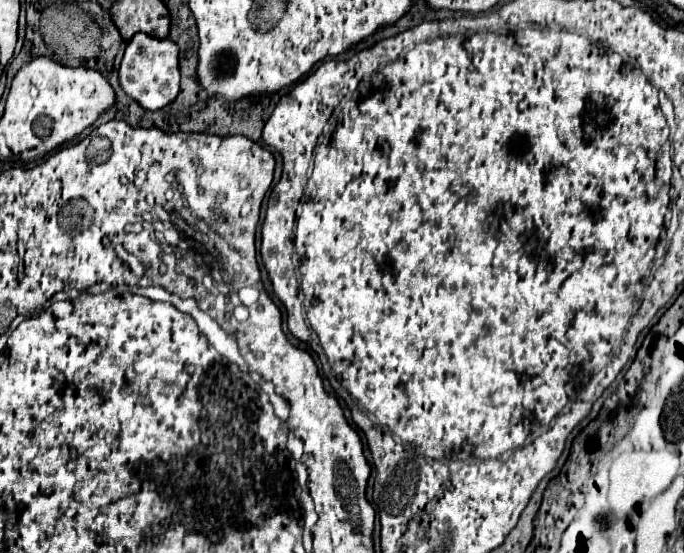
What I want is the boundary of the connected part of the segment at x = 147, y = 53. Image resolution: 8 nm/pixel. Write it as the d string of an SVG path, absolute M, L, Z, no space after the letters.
M147 34L133 36L131 42L127 44L121 68L119 68L119 78L123 90L135 98L145 110L159 110L167 104L171 104L177 94L179 94L179 80L181 80L181 70L179 70L179 46L171 38L157 40Z

